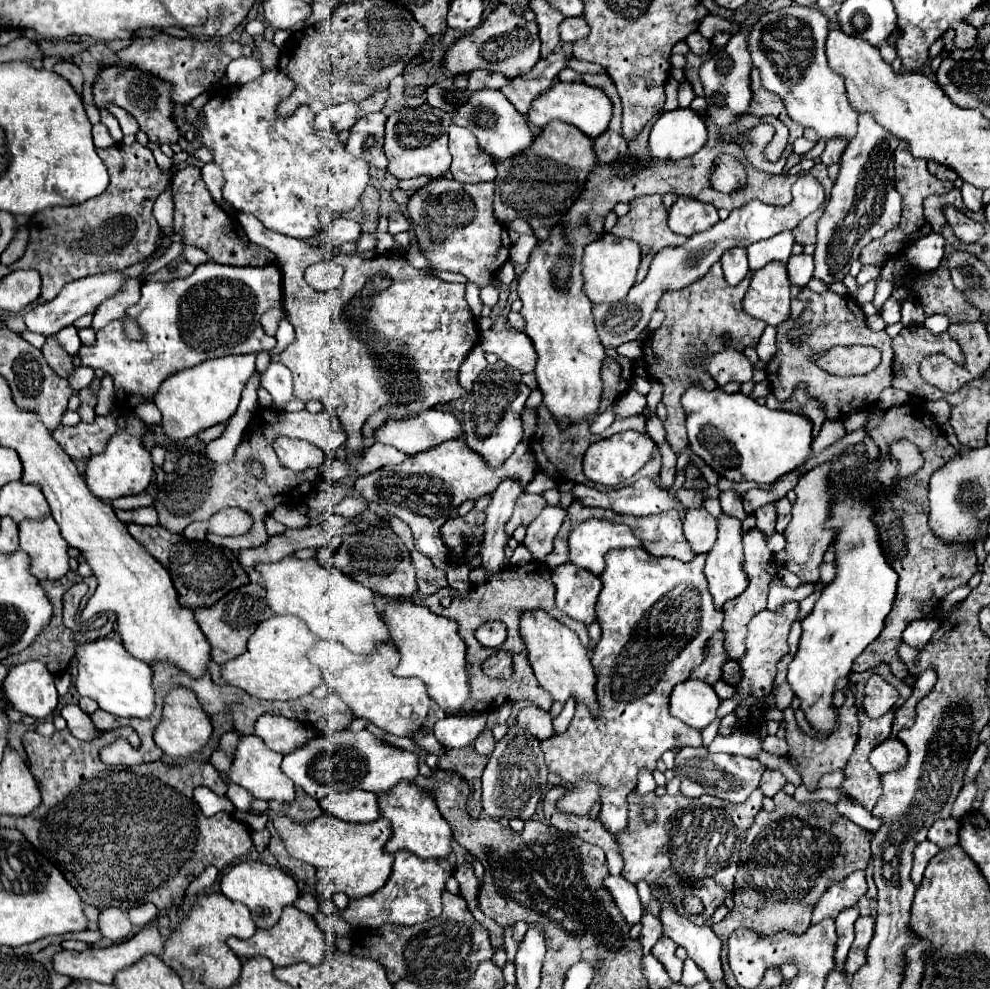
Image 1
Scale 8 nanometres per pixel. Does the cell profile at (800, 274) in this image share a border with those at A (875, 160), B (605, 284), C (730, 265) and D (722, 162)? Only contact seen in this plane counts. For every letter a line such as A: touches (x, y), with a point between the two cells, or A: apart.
A: touches (814, 265)
B: apart
C: apart
D: apart

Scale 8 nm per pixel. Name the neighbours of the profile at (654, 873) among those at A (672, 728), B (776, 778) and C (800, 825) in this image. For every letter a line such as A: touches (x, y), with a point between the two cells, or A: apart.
A: touches (627, 813)
B: touches (761, 791)
C: touches (740, 851)

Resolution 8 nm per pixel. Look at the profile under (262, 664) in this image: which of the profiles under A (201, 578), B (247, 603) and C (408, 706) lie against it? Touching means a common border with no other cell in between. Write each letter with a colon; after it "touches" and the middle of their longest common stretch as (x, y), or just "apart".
A: apart
B: touches (247, 641)
C: touches (314, 663)

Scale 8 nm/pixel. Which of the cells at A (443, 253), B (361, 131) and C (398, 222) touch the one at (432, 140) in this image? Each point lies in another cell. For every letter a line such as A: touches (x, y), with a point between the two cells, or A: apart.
A: touches (439, 176)
B: touches (383, 144)
C: apart

